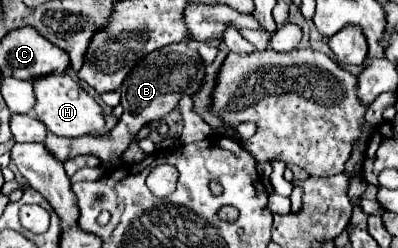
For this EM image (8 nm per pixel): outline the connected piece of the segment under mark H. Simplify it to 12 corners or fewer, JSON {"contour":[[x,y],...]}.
{"contour":[[68,74],[34,82],[34,116],[56,136],[96,134],[102,110]]}

